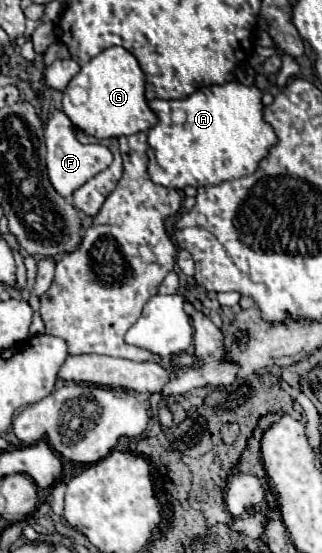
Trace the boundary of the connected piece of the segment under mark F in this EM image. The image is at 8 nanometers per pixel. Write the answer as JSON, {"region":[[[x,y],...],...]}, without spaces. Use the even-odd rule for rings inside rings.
{"region":[[[57,111],[49,117],[45,125],[45,139],[47,139],[47,173],[55,187],[55,191],[63,197],[69,197],[75,189],[79,189],[83,183],[87,183],[93,175],[107,169],[113,161],[113,155],[103,145],[83,145],[75,137],[75,127],[67,119],[63,111]]]}

